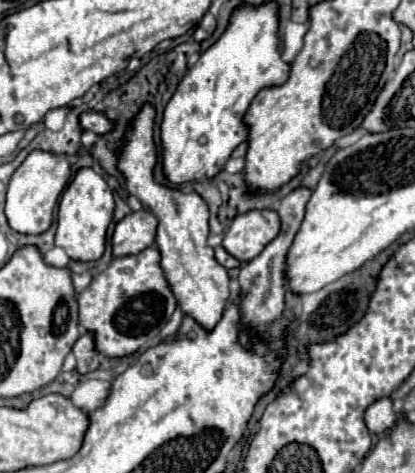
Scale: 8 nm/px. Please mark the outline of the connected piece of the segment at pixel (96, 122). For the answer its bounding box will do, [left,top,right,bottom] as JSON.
[81,111,113,135]

